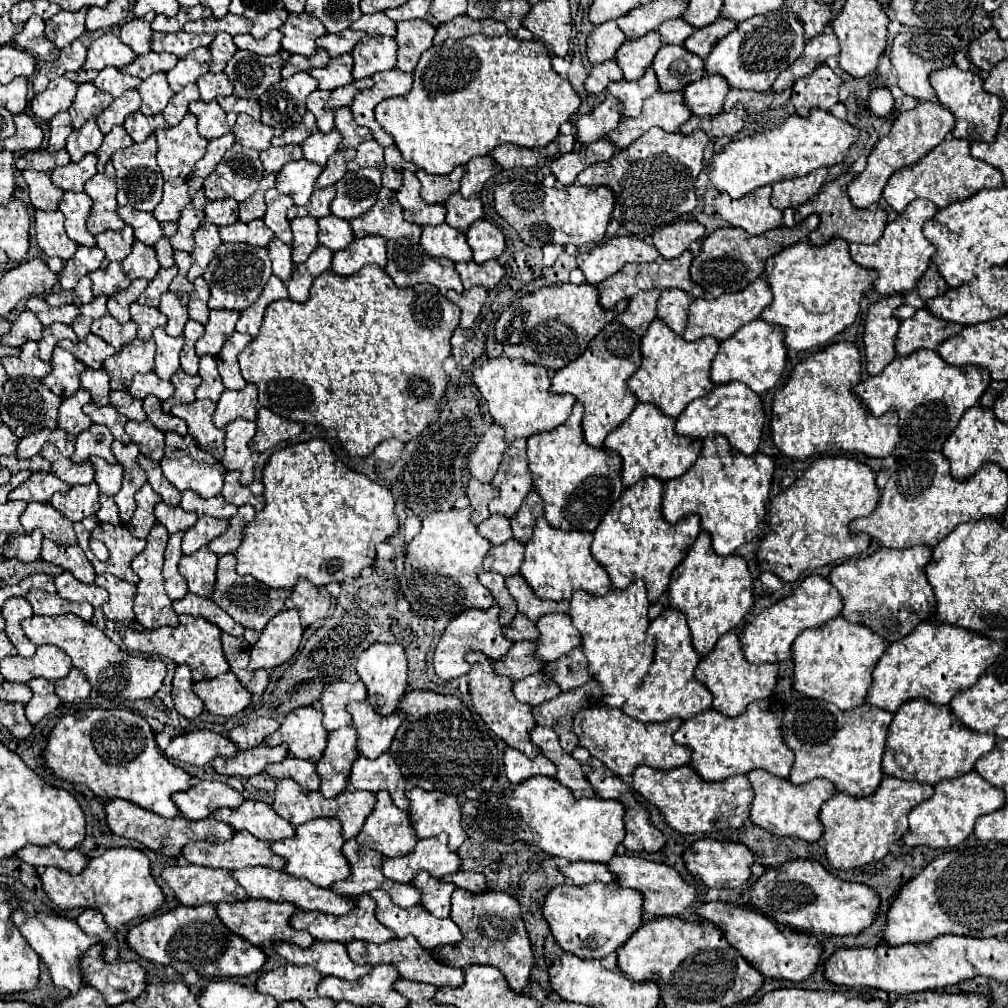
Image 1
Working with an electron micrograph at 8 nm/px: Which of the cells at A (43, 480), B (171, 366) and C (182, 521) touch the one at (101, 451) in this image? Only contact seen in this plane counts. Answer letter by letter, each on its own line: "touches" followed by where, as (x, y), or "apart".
A: apart
B: apart
C: apart

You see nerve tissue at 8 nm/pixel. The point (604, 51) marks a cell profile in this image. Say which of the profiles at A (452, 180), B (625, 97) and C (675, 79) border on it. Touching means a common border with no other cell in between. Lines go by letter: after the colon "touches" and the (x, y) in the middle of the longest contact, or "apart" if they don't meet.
A: apart
B: apart
C: apart

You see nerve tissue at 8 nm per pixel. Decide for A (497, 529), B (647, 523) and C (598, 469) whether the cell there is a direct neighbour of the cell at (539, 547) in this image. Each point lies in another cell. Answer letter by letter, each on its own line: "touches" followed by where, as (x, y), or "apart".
A: apart
B: touches (599, 563)
C: touches (564, 529)

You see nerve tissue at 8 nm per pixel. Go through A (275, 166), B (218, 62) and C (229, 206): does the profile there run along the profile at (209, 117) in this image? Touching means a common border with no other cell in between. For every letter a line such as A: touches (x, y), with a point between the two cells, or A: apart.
A: apart
B: apart
C: apart

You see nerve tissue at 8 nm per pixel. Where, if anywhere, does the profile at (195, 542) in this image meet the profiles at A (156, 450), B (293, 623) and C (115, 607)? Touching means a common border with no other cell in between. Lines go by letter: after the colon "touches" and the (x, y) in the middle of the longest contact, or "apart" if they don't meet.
A: apart
B: apart
C: apart

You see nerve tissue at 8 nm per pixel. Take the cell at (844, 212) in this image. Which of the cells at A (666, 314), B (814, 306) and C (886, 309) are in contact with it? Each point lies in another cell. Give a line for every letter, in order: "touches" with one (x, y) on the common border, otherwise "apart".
A: apart
B: touches (829, 241)
C: apart

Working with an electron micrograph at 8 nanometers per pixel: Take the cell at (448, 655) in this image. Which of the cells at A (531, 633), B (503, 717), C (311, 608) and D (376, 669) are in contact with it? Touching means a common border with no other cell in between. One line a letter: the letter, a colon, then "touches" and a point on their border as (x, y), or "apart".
A: touches (505, 637)
B: touches (477, 651)
C: apart
D: apart

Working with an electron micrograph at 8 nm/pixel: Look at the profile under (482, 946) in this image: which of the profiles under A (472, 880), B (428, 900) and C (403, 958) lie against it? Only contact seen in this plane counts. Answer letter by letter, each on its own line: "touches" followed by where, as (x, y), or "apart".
A: touches (470, 891)
B: touches (450, 901)
C: touches (445, 963)

